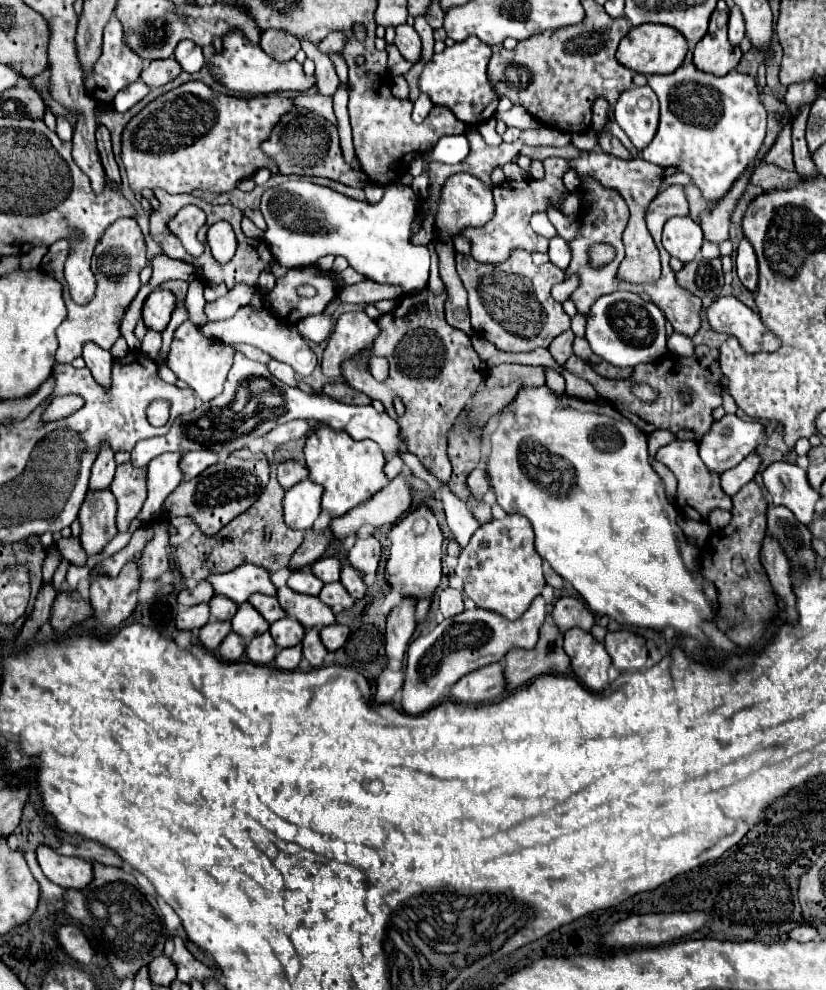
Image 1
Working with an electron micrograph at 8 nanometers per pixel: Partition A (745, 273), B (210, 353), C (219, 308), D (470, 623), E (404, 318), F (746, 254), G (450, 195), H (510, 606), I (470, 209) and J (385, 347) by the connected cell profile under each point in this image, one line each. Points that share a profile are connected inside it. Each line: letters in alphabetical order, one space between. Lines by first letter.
A F
B
C
D
E J
G I
H

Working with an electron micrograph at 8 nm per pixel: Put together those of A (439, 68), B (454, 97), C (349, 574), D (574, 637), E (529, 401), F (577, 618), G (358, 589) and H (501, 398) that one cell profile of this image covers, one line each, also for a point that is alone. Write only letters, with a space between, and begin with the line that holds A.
A B
C G
D
E
F
H

